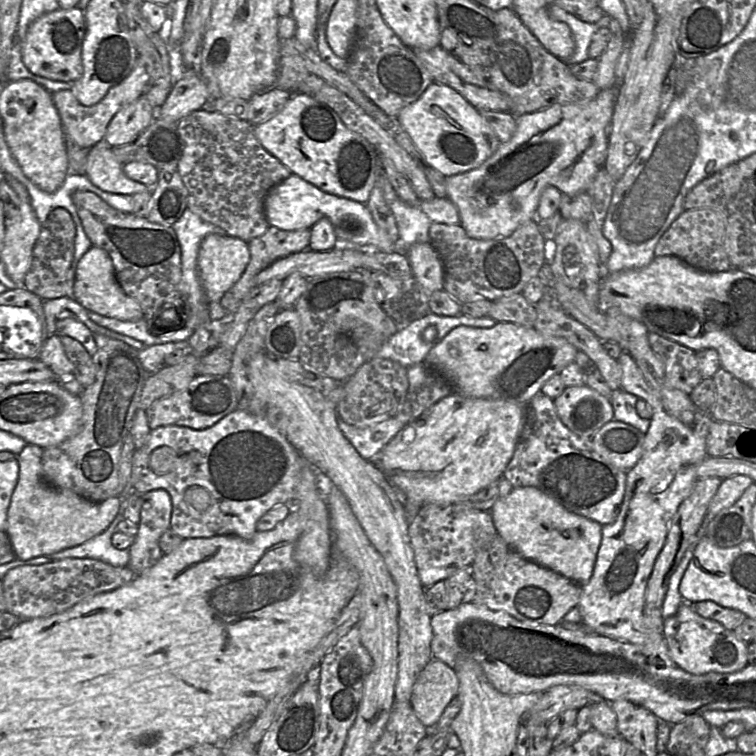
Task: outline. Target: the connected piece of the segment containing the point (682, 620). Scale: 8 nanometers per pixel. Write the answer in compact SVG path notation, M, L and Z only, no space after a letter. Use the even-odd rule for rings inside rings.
M683 602L674 615L664 620L663 634L670 657L688 673L733 673L748 665L748 643L739 639L733 630L725 628L719 622L697 614L688 602Z

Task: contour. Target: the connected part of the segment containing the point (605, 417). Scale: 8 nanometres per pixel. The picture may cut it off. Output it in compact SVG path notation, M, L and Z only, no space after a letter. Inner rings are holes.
M587 386L566 387L562 394L554 399L554 405L563 424L581 437L592 437L605 424L614 420L610 399Z

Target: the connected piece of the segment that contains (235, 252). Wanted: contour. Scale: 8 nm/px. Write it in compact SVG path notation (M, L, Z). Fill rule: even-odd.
M209 234L201 242L197 266L199 277L205 291L207 306L212 301L219 301L241 277L250 259L245 241L229 235Z

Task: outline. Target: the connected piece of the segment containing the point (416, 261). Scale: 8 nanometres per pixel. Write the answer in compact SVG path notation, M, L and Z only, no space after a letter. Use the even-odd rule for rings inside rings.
M415 243L403 251L410 263L412 276L430 294L443 289L444 268L431 243Z

